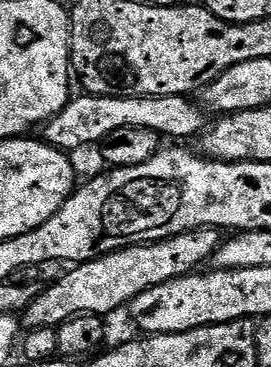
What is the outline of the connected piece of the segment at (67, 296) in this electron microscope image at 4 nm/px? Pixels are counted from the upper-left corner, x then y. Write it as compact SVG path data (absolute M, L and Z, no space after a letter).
M199 228L188 232L181 232L179 236L169 236L167 240L155 240L144 244L132 244L121 250L110 250L105 254L95 255L94 259L79 263L71 272L66 272L51 288L43 287L38 296L21 313L20 324L23 329L53 328L68 318L79 314L107 314L114 312L118 307L129 305L144 290L148 290L157 284L163 284L169 280L175 280L181 276L189 276L195 270L201 269L202 263L209 261L218 250L220 232L217 228Z

